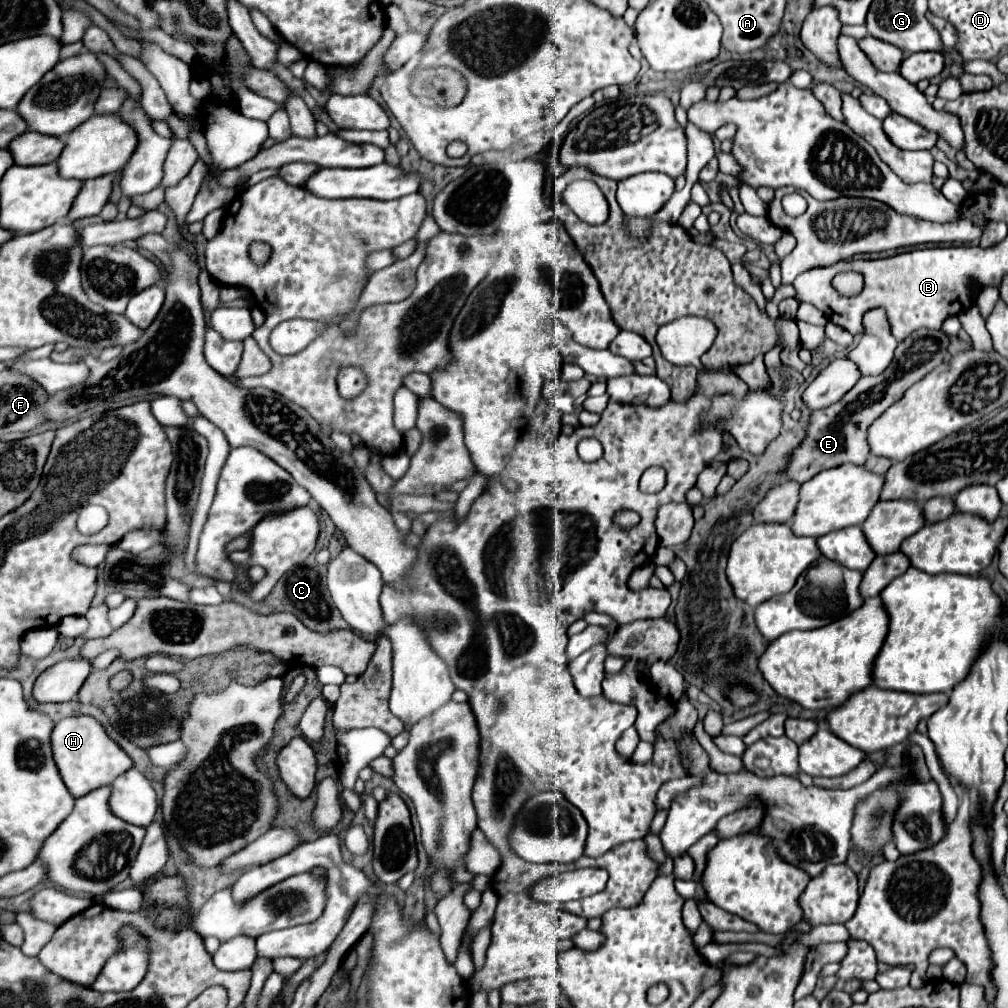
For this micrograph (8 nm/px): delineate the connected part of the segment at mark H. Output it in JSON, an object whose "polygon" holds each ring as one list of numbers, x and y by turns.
{"polygon":[[77,716,57,722,51,732,51,746,53,760,73,798,81,798,91,790,111,784,119,774,133,766,131,758,105,734,97,720,91,720,91,716]]}

